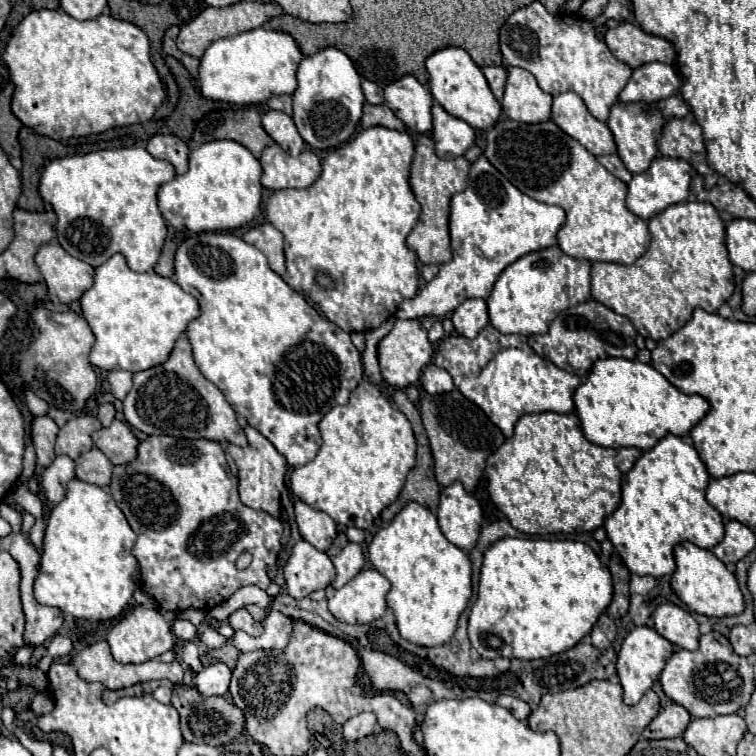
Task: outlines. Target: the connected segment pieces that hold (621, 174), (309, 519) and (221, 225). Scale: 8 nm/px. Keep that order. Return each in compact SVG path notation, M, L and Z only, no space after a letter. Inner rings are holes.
M605 154L605 156L597 156L599 164L603 164L613 176L617 176L621 182L629 182L631 180L631 172L623 166L621 158L617 154Z
M297 500L295 520L299 526L301 538L313 544L317 550L327 550L333 544L337 530L335 530L335 522L325 512L313 510L309 504Z
M211 140L189 152L189 170L157 190L163 218L175 230L193 233L235 230L251 222L261 204L259 160L235 140Z

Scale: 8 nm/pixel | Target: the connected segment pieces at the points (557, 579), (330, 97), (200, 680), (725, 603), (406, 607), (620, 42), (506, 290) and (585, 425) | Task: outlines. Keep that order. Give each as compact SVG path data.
M503 538L485 554L477 586L477 600L469 614L469 640L481 658L519 658L535 660L573 648L591 632L597 616L607 610L613 596L609 568L601 564L597 554L583 542L573 540L531 540Z
M323 48L313 56L305 56L299 62L297 68L297 90L293 92L293 122L297 124L297 130L301 132L301 138L317 150L337 148L339 144L347 142L361 120L361 108L363 108L365 96L361 92L361 78L357 70L353 68L351 60L337 48Z
M217 660L205 666L201 672L197 672L193 684L203 698L209 698L209 696L225 696L229 690L229 680L231 680L229 666Z
M681 542L675 546L673 554L677 568L671 576L671 588L689 610L705 616L729 616L741 614L745 610L743 596L733 572L729 572L725 564L713 556L711 550L697 548L691 542Z
M409 502L389 526L381 528L369 548L369 562L375 566L379 574L383 574L391 582L391 590L387 594L387 606L395 614L395 622L399 628L401 638L409 640L411 644L419 646L443 646L447 644L457 628L459 614L465 610L469 598L471 598L471 562L469 556L451 544L439 530L437 516L431 514L427 508L423 508L417 502Z
M621 22L617 28L609 28L605 32L605 44L613 56L629 68L639 68L647 62L675 64L675 50L665 38L647 34L629 22Z
M549 246L521 256L509 264L487 300L489 320L501 334L545 334L551 320L565 308L585 302L589 294L589 260L567 256L559 246Z
M625 358L597 360L583 384L575 390L573 400L585 438L605 448L633 446L649 450L667 434L685 436L709 412L705 398L677 390L651 364Z

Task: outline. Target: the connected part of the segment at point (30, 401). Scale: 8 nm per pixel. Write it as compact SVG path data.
M31 390L25 392L25 402L27 402L27 408L33 416L45 416L49 412L49 406L45 404L45 400L41 400L37 394L33 394Z

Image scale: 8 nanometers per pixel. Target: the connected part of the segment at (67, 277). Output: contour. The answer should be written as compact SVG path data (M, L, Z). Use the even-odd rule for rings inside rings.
M43 244L35 254L53 304L71 304L93 286L93 266L69 256L59 244Z

